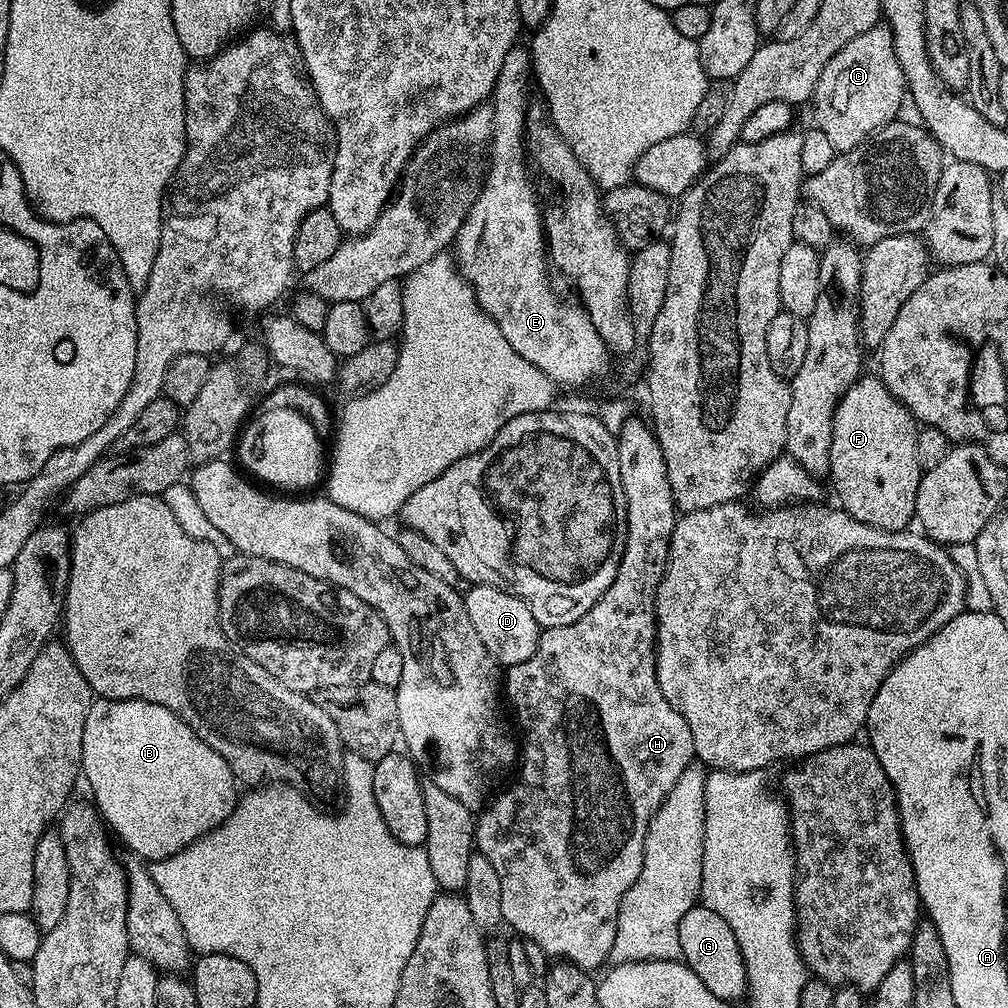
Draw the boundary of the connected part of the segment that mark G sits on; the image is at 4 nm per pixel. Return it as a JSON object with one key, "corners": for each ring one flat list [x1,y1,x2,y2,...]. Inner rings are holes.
{"corners":[[700,910,695,916,678,922,678,942,682,942,683,963,687,964,690,970,694,970,698,978,702,978,702,983,706,985,706,990,710,990,710,994,729,1002,742,998,744,1000,750,983,747,980,748,970,743,962,742,950,738,946,738,939,734,938,734,931,713,912]]}

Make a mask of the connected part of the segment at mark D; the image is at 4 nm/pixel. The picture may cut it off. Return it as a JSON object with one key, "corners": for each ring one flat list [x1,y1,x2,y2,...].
{"corners":[[474,584,463,593,466,614,482,638,482,646,500,666,511,666,526,662,540,641,542,631,527,602,517,593,506,588,495,588,492,584]]}

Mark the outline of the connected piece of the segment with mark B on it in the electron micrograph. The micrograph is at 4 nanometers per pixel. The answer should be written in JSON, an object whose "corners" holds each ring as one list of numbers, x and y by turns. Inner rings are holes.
{"corners":[[93,699,90,714,86,714,86,730,82,734,82,762,80,766,83,779,85,781,88,779,88,788,92,791,93,796,91,799,94,801,105,825,111,829,114,836,114,831,116,831,117,837,115,836,115,839,117,841,120,839,132,851,129,853,133,857,145,862,165,860,174,854,178,854,183,848,190,846,198,838,202,838,210,830,217,828,222,822,226,822,226,818,230,818,230,814,236,808,238,799,236,788,238,789,238,784,232,775,230,766,226,766,222,754,210,750,210,746,206,746,206,742,202,742,202,738,198,738,198,734,194,734,194,730,190,726,186,726,186,722,182,722,182,718,178,718,165,708,155,708,152,704,141,706,135,700]]}

